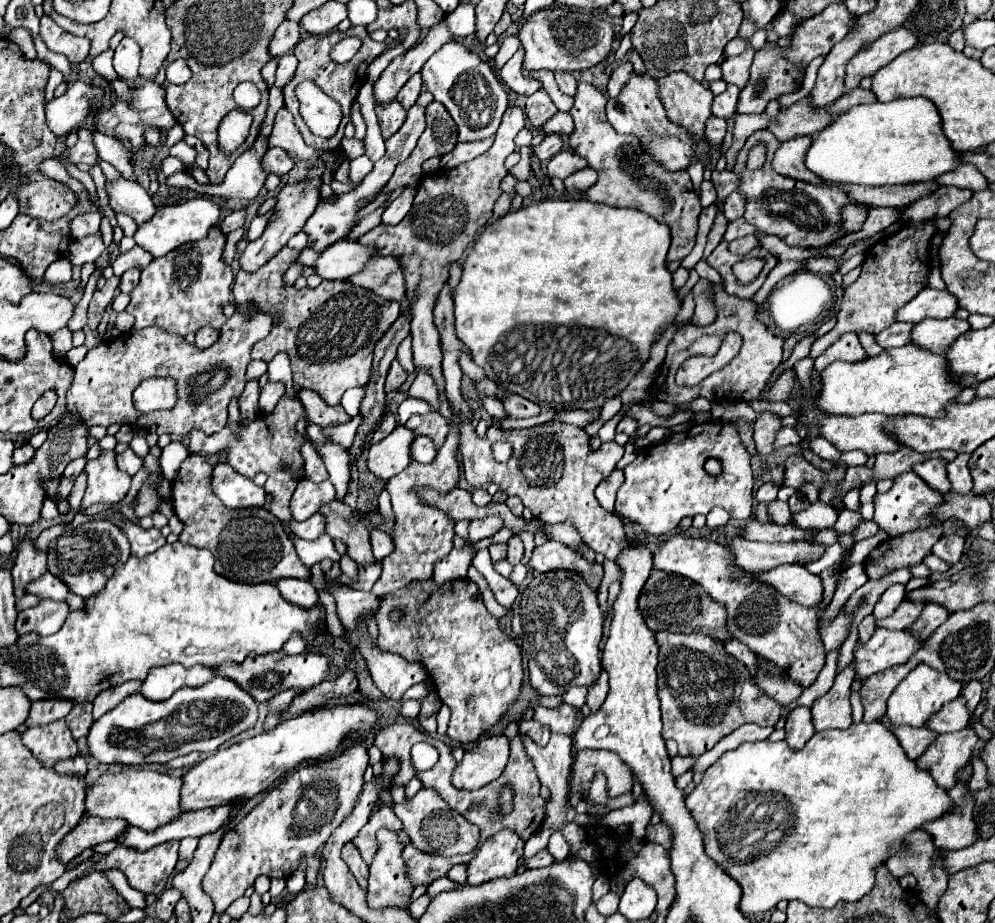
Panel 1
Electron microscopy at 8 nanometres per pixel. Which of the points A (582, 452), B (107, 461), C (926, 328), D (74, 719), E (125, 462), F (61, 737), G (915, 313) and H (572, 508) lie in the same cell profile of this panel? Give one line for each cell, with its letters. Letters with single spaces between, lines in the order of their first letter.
A H
B
C
D
E
F
G

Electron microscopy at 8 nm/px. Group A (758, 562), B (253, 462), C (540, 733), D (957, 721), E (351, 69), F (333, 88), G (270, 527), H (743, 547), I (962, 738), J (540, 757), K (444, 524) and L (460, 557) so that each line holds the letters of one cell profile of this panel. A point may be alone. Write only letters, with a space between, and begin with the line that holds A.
A H
B
C
D
E F
G
I
J
K
L

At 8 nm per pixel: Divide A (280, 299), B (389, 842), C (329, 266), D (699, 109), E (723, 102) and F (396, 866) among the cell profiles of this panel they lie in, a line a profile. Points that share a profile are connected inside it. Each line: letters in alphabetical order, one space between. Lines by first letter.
A
B F
C
D
E

